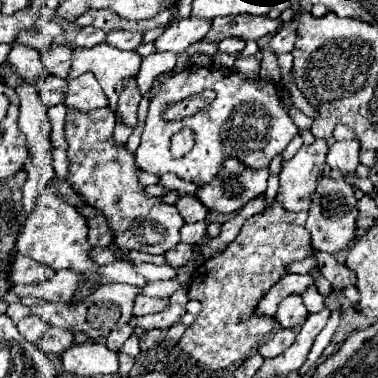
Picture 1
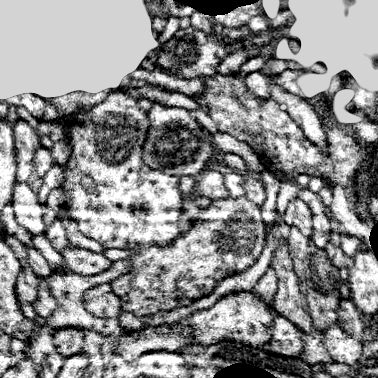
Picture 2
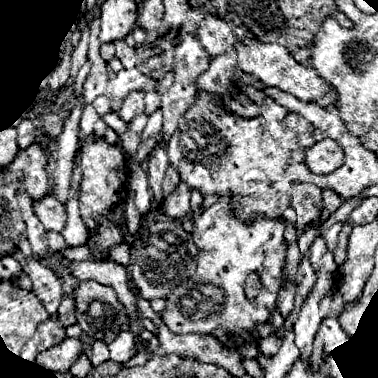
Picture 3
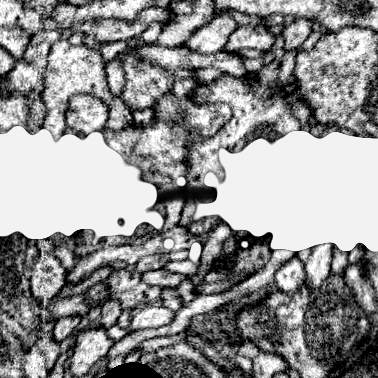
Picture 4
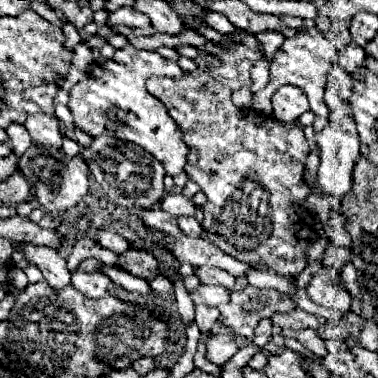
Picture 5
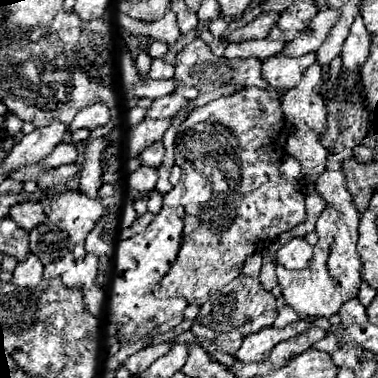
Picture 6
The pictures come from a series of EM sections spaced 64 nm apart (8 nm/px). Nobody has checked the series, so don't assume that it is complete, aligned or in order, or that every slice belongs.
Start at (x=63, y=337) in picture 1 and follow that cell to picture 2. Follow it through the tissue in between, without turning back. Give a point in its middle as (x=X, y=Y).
(x=350, y=317)

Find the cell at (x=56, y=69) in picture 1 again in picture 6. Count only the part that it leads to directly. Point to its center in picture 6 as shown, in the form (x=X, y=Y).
(x=352, y=312)

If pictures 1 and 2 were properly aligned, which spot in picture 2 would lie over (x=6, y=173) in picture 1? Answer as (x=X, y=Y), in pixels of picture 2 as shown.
(x=183, y=365)

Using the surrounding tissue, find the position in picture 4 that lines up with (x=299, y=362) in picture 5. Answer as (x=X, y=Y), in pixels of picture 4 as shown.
(x=77, y=346)

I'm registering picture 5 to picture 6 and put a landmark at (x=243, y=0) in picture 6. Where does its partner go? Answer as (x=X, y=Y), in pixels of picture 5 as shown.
(x=296, y=370)

